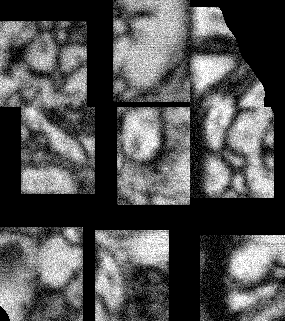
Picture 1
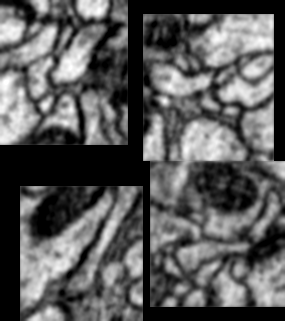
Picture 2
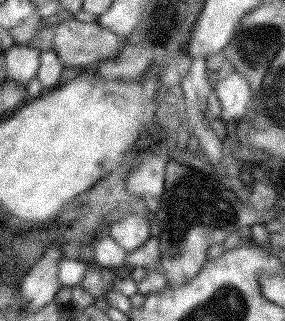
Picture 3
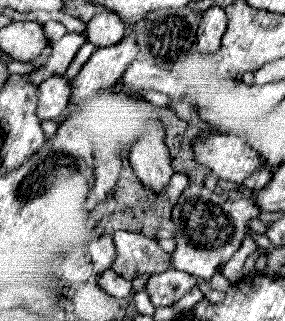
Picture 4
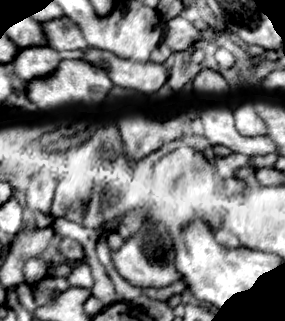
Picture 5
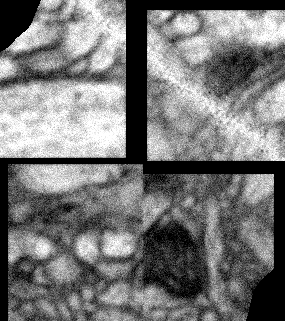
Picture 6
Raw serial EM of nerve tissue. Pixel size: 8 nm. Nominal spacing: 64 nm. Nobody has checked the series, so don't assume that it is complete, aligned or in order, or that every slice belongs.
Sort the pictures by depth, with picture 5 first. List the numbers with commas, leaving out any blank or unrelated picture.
5, 2, 4, 1, 6, 3

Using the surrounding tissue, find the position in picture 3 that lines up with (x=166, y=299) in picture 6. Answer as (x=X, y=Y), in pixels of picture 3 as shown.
(x=212, y=236)

